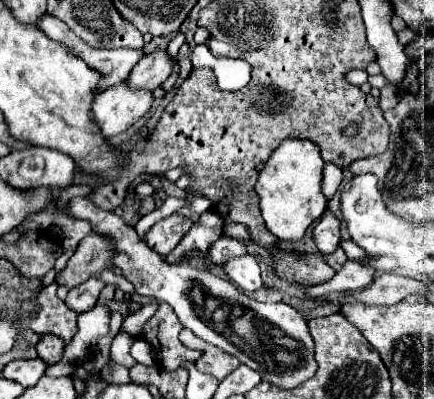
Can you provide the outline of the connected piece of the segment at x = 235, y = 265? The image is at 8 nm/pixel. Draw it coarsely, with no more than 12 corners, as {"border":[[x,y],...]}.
{"border":[[254,255],[226,261],[224,273],[244,291],[262,287]]}

